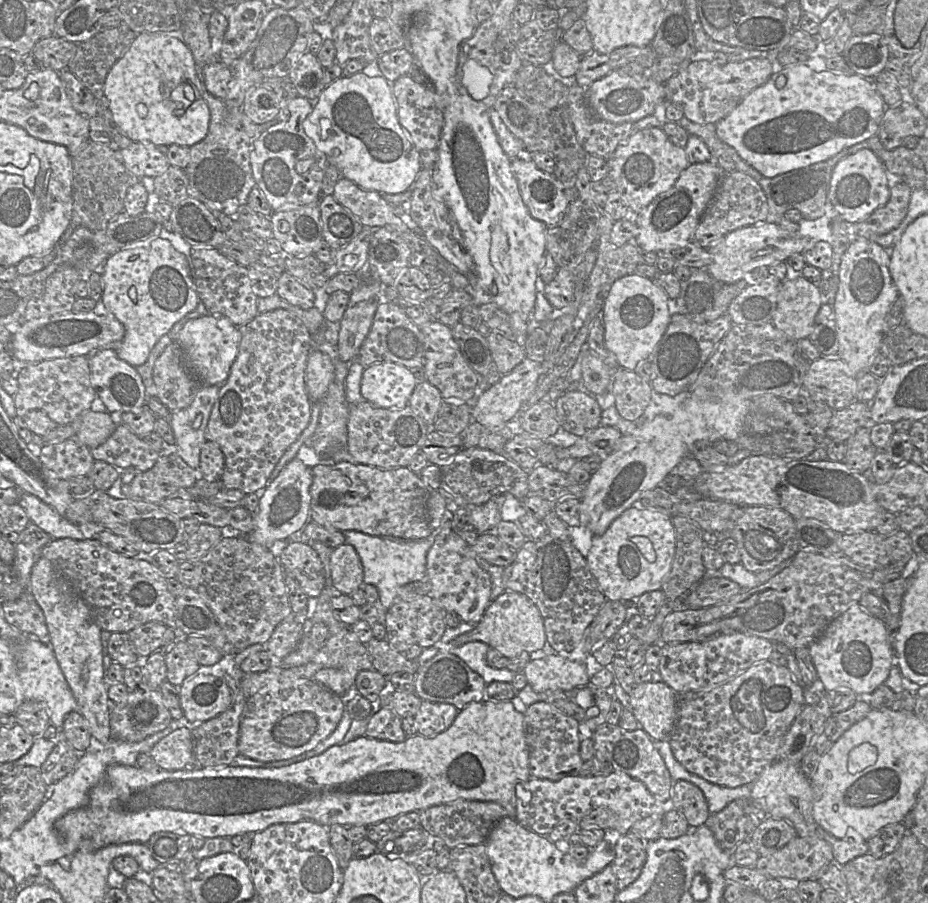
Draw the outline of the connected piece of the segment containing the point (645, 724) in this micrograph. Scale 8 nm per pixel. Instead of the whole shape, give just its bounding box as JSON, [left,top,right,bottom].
[629,681,678,741]

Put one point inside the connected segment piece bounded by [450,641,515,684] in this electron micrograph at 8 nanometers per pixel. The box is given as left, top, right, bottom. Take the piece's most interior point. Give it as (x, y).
(473, 653)

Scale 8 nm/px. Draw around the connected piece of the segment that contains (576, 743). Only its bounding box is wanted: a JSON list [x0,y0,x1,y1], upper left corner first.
[523,701,584,781]

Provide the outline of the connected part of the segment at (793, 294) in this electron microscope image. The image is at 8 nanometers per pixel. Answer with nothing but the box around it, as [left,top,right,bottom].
[773,275,821,342]

